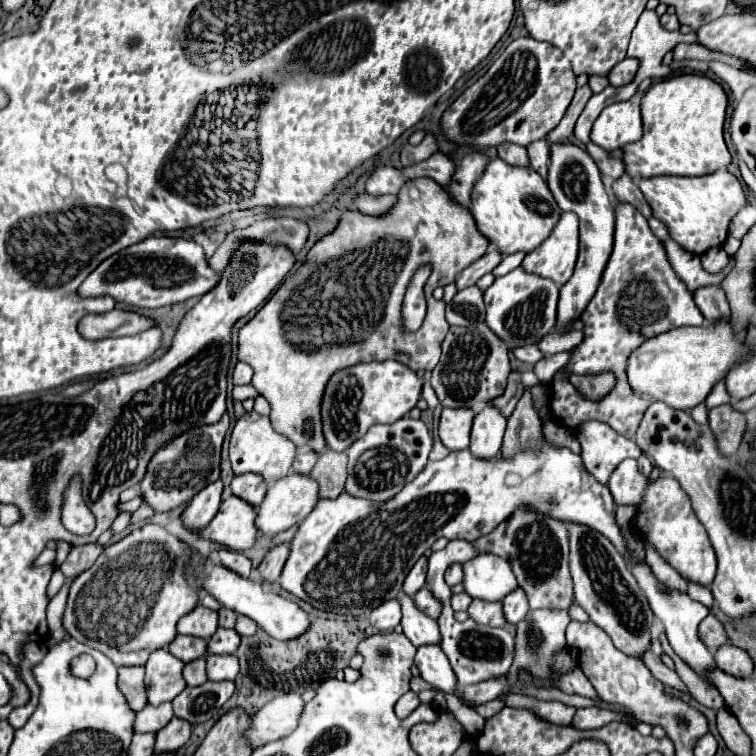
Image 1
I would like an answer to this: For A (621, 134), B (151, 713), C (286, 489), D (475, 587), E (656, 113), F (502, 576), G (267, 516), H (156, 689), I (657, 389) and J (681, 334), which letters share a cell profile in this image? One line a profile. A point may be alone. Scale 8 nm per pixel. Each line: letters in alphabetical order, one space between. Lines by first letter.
A
B
C G
D F
E
H
I J

